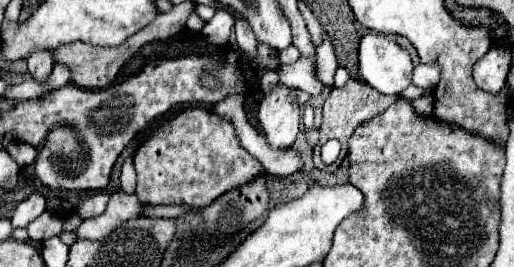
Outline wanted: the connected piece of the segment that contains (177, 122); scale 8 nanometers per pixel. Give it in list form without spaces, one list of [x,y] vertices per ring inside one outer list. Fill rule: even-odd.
[[[194,106],[186,108],[172,120],[156,126],[150,134],[150,138],[138,148],[134,156],[134,168],[138,174],[136,184],[136,196],[142,202],[148,204],[188,204],[188,206],[208,206],[212,200],[216,200],[220,194],[246,184],[248,178],[256,178],[260,172],[264,172],[262,164],[250,156],[236,140],[232,124],[218,118],[212,110]]]

